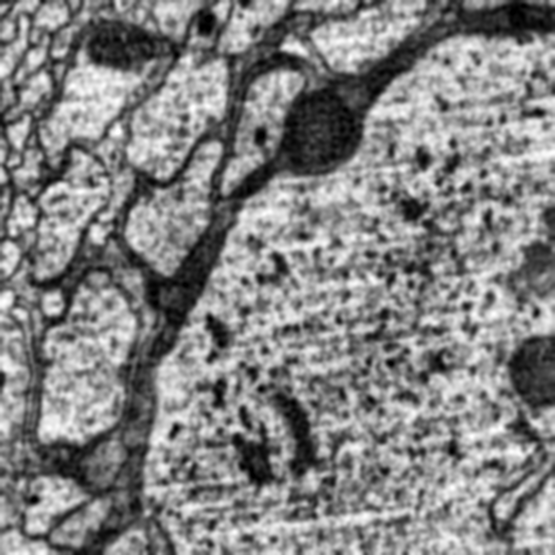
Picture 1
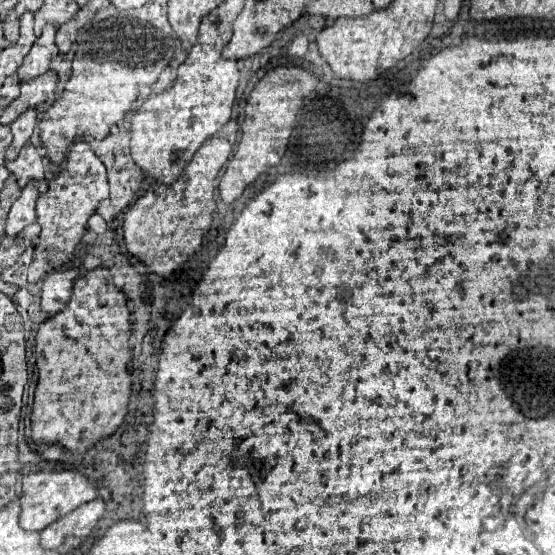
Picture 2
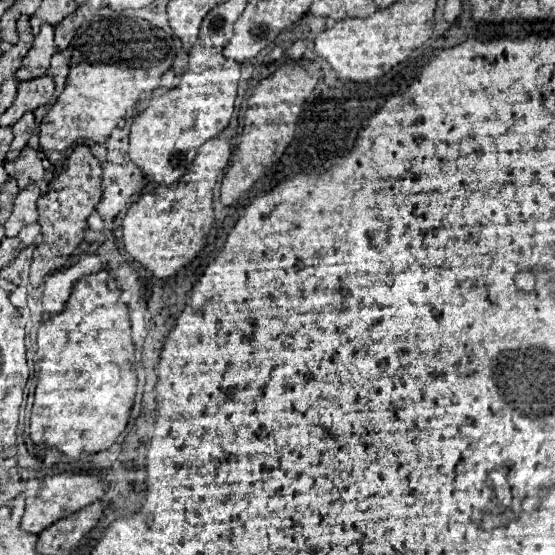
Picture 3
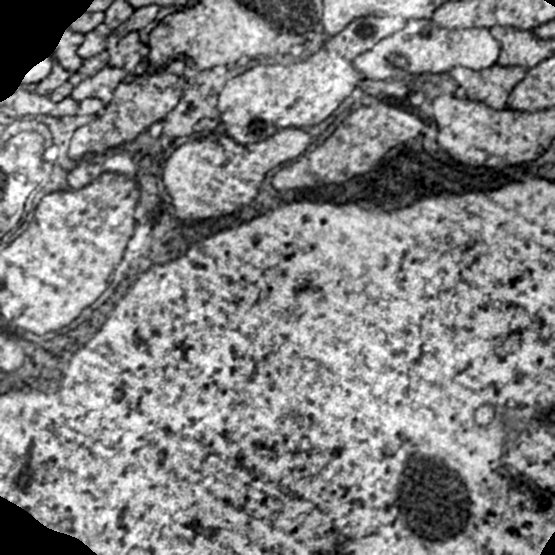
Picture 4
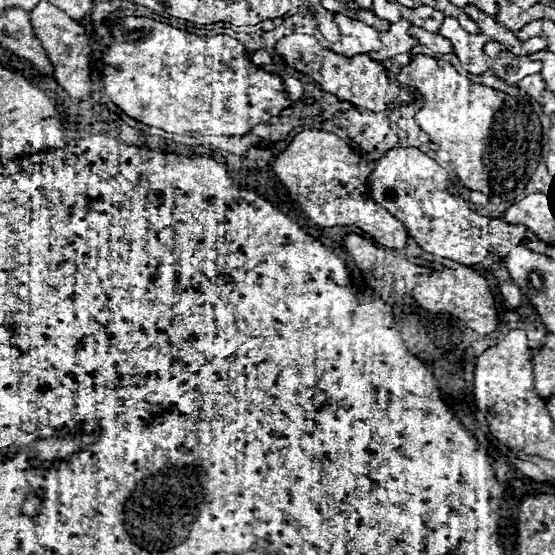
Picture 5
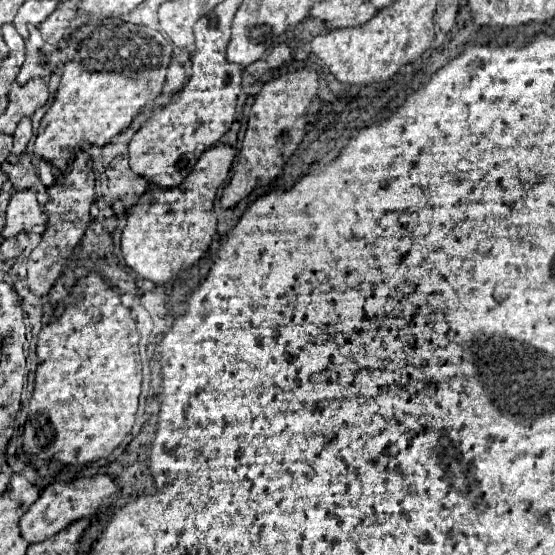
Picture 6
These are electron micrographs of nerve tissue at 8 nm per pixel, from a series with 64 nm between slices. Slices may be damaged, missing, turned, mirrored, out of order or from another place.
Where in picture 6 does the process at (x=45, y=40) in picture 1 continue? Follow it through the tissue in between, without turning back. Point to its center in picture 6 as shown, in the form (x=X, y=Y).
(x=41, y=62)

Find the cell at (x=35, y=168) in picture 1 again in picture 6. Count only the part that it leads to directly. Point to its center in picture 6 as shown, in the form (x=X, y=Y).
(x=23, y=175)

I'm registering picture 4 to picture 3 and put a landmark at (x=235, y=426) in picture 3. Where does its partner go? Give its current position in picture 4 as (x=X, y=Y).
(x=161, y=379)

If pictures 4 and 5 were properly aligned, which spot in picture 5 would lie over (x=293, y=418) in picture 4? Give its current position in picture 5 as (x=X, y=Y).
(x=148, y=360)

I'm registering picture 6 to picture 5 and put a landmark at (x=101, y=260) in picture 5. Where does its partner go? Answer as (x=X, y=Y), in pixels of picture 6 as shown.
(x=272, y=444)

